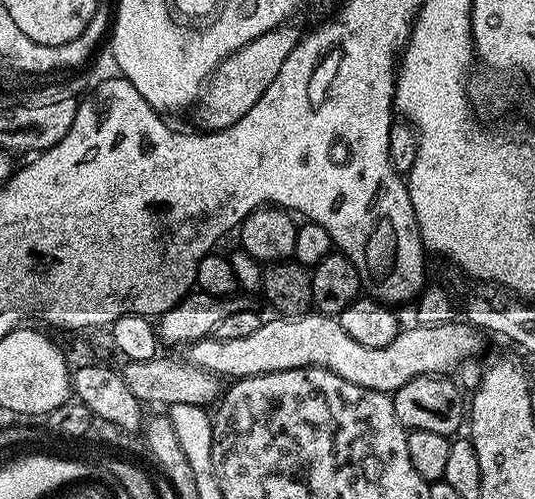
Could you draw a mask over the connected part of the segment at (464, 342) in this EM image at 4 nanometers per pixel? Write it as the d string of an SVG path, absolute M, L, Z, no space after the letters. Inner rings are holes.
M308 311L298 317L275 315L272 318L272 321L264 320L257 331L241 339L221 339L212 335L194 341L186 346L185 360L190 365L216 373L221 379L256 377L290 369L324 369L333 371L333 375L341 375L341 379L349 379L349 383L357 383L357 387L369 387L369 391L390 395L405 387L409 379L426 373L454 374L454 369L462 361L469 360L484 340L474 325L452 319L444 325L403 327L393 343L385 343L385 347L365 347L365 343L357 343L357 339L349 336L335 315Z

